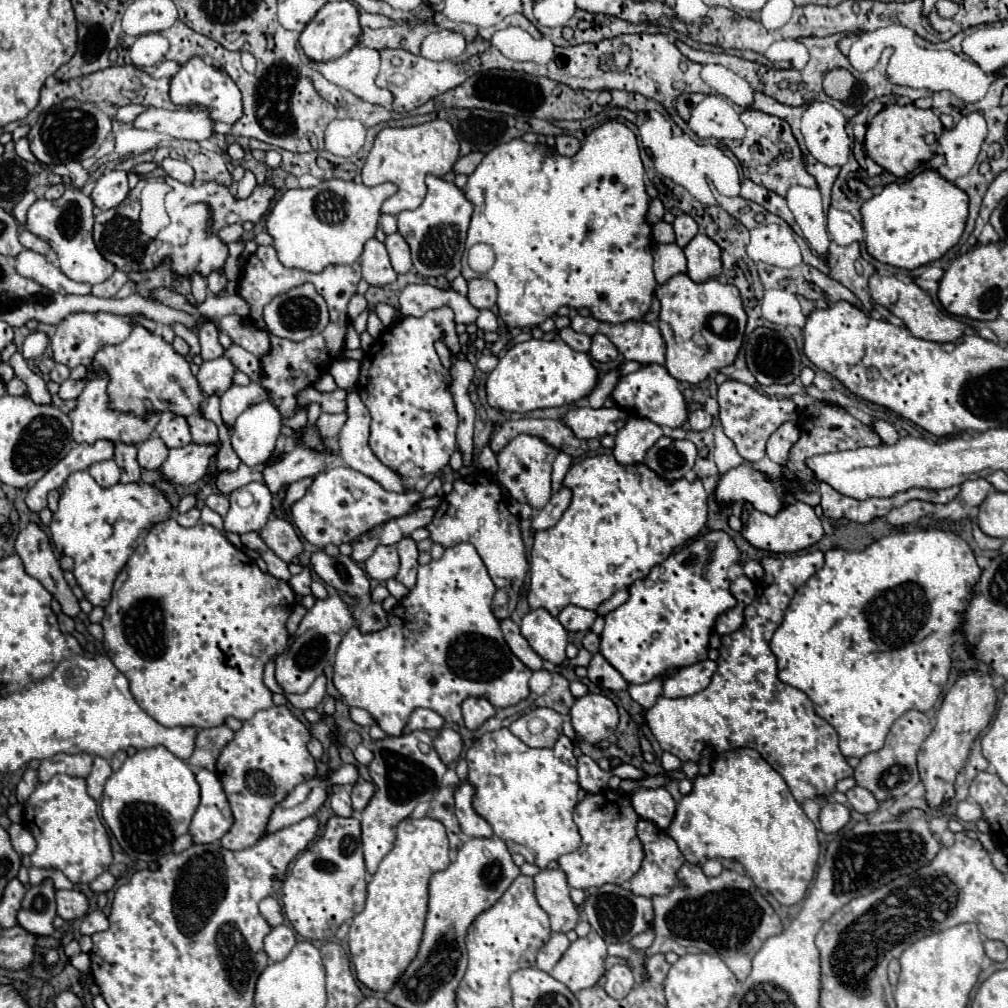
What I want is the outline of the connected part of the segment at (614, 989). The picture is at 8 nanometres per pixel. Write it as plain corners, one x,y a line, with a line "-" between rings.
615,964
607,972
607,982
603,988
611,998
625,998
633,988
633,974
631,974
629,966

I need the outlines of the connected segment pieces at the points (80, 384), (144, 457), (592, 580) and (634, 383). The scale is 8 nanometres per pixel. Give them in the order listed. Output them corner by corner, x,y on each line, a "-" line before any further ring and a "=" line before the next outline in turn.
67,380
67,382
63,382
61,384
61,390
59,390
59,396
63,398
63,400
71,400
71,398
77,398
81,392
83,392
83,388
87,386
87,380
=
151,436
141,446
137,446
137,452
139,452
139,456
137,456
139,458
139,464
143,468
155,470
155,468
161,468
163,462
167,460
169,448
165,446
165,442
159,436
=
611,454
575,462
563,478
563,486
573,492
569,508
553,528
535,534
535,544
530,551
529,606
545,608
553,616
569,604
597,610
617,590
645,578
649,570
661,564
677,546
697,536
707,522
707,492
701,480
689,484
681,478
679,482
667,484
645,464
623,466
615,462
=
651,364
643,366
637,372
633,372
617,382
611,396
617,407
625,410
629,416
643,416
647,420
653,420
659,426
671,426
671,428
681,428
687,418
687,402
679,390
679,382
667,374
665,366

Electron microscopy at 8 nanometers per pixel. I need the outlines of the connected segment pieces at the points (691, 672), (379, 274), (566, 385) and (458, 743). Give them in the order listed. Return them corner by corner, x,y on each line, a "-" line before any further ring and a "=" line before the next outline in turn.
703,660
681,668
677,674
673,674
663,682
663,696
681,698
681,696
693,696
705,690
711,682
715,668
717,664
713,660
=
369,240
365,244
361,256
361,268
363,268
363,280
367,280
371,286
387,286
397,280
397,272
391,266
387,248
379,240
=
527,340
507,350
487,378
487,400
505,412
529,412
537,408
573,404
585,398
597,384
591,356
575,352
563,340
=
441,728
437,732
437,736
433,738
433,748
441,756
441,760
449,766
451,762
455,762
459,758
459,754
463,750
463,738
453,728

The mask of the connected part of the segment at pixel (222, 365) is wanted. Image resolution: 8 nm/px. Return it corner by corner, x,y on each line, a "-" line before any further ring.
227,356
203,362
197,374
197,380
201,384
201,390
205,394
225,394
233,386
233,374
235,366

